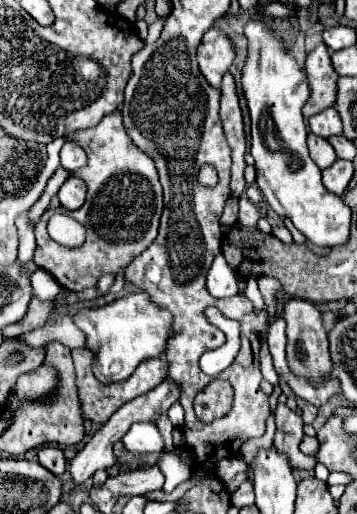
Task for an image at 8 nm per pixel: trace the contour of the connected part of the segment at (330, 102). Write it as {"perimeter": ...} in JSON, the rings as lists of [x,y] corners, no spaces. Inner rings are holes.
{"perimeter":[[[319,43],[305,59],[303,67],[309,83],[309,99],[303,105],[303,115],[309,119],[315,113],[321,113],[323,109],[329,109],[335,105],[335,95],[337,95],[337,71],[331,65],[329,49],[325,43]]]}

